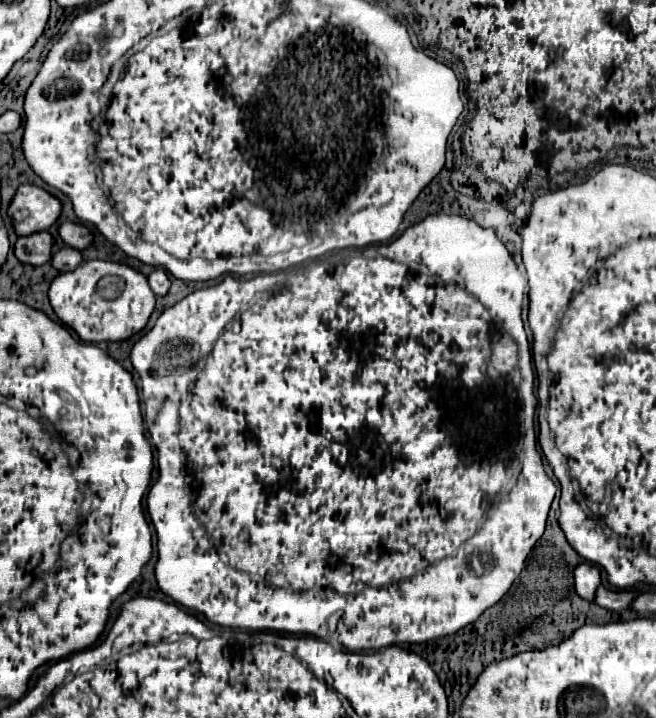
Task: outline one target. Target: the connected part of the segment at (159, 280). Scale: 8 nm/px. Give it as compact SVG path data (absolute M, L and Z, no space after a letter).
M156 268L150 276L148 276L148 282L150 282L150 288L156 296L166 296L168 290L170 290L170 280L166 276L166 272L162 268Z

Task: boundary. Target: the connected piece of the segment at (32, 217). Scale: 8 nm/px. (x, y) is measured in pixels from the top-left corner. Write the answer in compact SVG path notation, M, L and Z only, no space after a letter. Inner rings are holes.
M26 184L20 186L8 206L8 215L14 221L18 236L28 236L40 230L48 230L60 216L60 202L46 190ZM30 212L30 214L28 214ZM26 218L26 220L24 220ZM24 220L24 222L20 222Z

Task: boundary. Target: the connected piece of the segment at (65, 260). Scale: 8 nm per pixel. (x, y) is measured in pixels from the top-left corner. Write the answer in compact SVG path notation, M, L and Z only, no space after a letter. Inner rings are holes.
M62 248L58 252L52 254L52 260L50 264L58 270L58 272L66 272L66 270L72 270L76 268L78 264L82 262L82 254L74 248Z

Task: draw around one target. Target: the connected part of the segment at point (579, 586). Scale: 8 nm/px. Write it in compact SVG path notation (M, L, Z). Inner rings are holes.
M578 564L574 568L574 588L584 600L592 600L596 588L600 586L600 570L594 564Z

